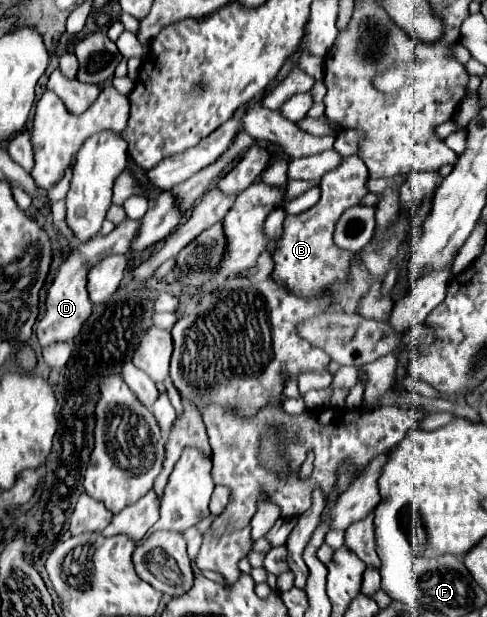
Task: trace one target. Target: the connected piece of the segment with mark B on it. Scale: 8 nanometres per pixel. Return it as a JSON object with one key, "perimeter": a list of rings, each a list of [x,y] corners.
{"perimeter":[[[358,155],[344,157],[336,169],[328,171],[322,177],[320,201],[312,209],[296,217],[286,217],[284,235],[276,241],[276,251],[272,253],[272,259],[276,263],[272,277],[276,281],[288,285],[288,289],[294,291],[296,295],[306,297],[322,293],[336,279],[346,279],[352,253],[334,245],[332,231],[340,215],[348,207],[358,205],[358,201],[366,195],[366,179],[368,179],[368,169],[364,161],[360,161]]]}

